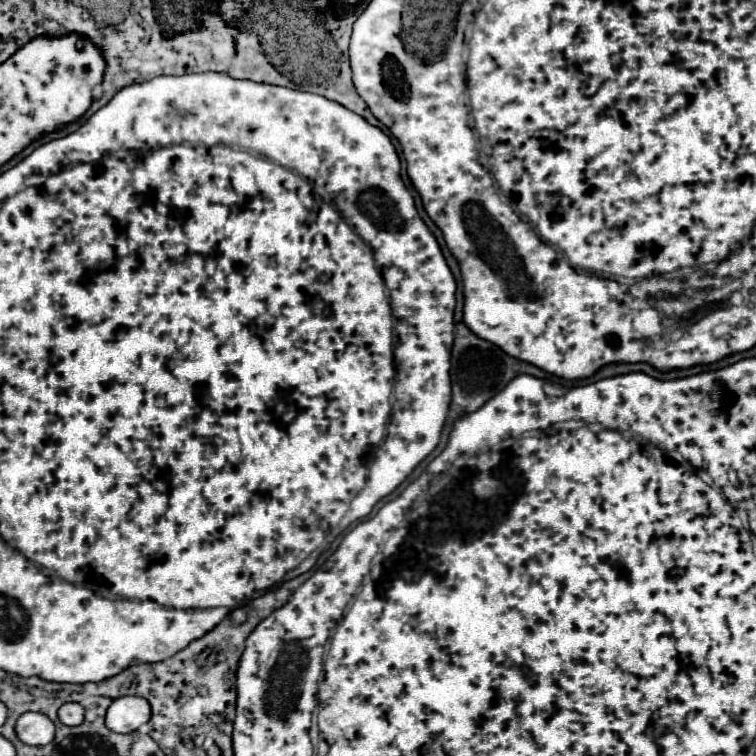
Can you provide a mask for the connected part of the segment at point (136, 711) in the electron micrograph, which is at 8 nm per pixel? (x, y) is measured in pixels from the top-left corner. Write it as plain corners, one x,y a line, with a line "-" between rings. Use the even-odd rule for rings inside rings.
122,696
112,700
106,712
106,726
112,732
134,732
150,720
150,704
140,696

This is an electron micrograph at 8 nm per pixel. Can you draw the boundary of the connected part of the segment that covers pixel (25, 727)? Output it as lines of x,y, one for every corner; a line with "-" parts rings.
24,712
16,720
16,734
24,744
44,746
54,740
54,722
40,712

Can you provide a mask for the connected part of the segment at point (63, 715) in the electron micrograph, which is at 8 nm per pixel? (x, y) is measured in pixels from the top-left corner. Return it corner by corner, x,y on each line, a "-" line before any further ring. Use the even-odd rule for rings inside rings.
66,702
58,710
58,718
66,726
78,726
84,720
84,708
80,704
76,704
76,702

